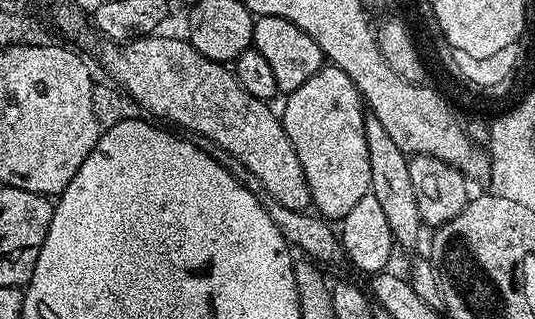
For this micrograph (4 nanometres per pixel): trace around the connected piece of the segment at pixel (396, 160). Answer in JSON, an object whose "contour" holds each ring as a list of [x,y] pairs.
{"contour":[[[366,113],[365,135],[367,136],[367,160],[371,160],[371,184],[369,189],[379,200],[383,208],[383,216],[387,216],[387,224],[391,227],[393,241],[398,247],[413,246],[421,238],[423,223],[419,216],[419,204],[415,200],[415,188],[411,184],[411,168],[409,158],[391,140],[383,124],[373,114]]]}

